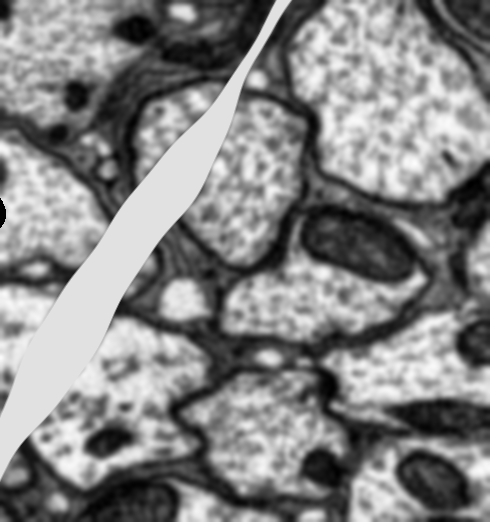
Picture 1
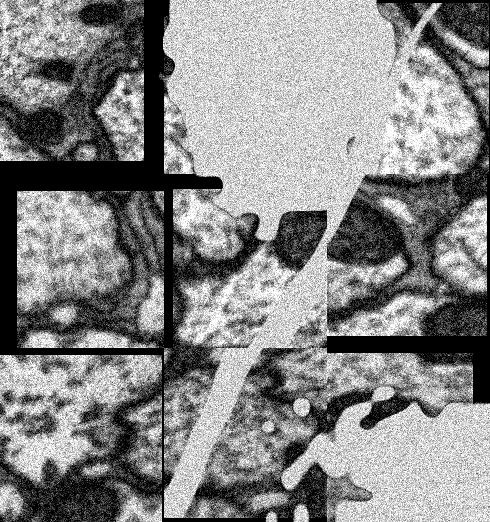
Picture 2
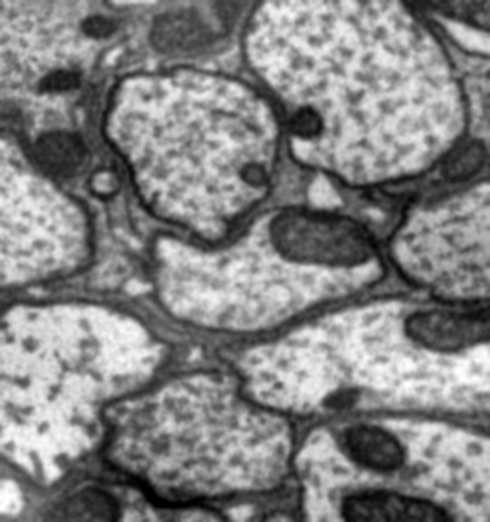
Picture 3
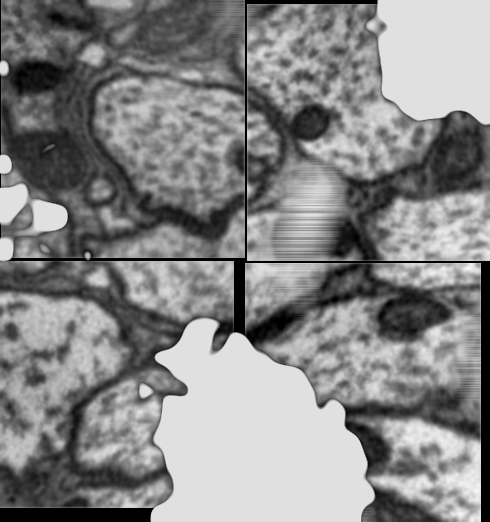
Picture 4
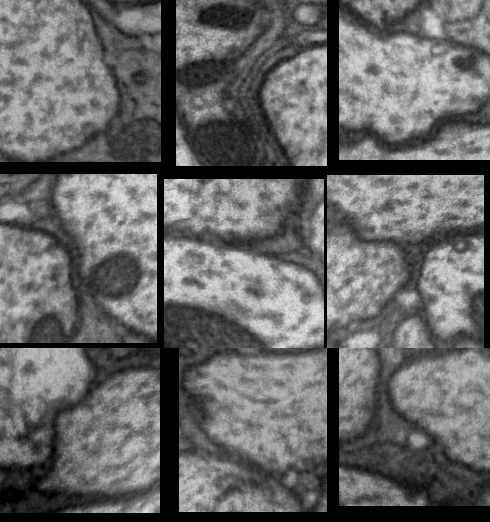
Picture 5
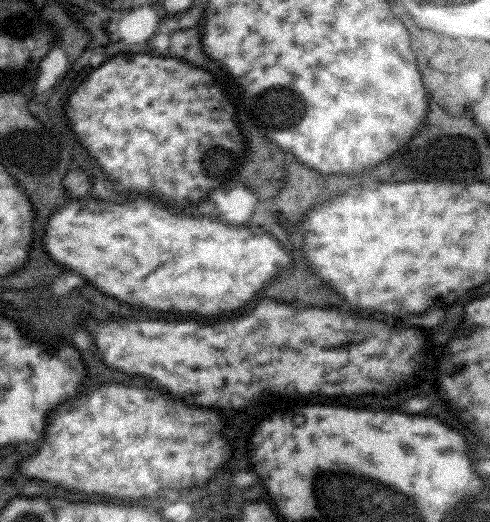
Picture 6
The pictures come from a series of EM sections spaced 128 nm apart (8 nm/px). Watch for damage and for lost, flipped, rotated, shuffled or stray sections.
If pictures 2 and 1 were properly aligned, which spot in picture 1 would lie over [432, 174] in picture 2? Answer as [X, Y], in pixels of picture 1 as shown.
[429, 188]

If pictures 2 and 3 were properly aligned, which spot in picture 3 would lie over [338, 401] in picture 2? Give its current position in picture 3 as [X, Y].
[345, 395]

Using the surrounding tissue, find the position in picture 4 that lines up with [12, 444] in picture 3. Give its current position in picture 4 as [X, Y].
[6, 446]

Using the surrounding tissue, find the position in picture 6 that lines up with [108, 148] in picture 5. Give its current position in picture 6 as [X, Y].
[427, 163]

